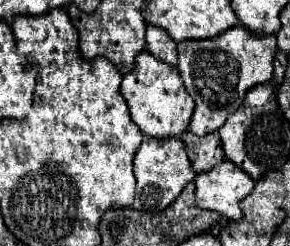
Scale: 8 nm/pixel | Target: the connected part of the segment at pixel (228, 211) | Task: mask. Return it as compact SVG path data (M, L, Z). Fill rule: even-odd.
M223 161L213 169L199 173L195 177L195 201L201 209L211 209L227 219L239 221L241 209L239 201L249 195L255 187L255 181L231 161Z

